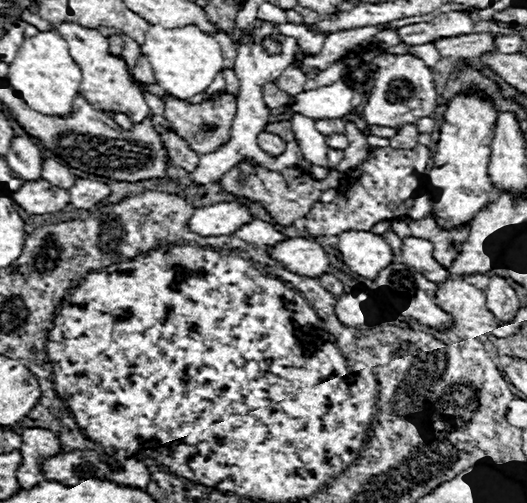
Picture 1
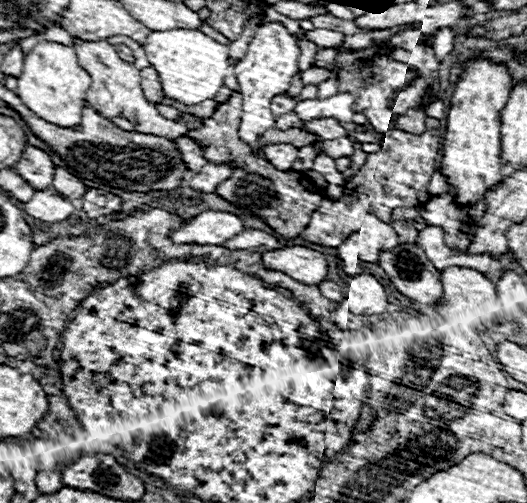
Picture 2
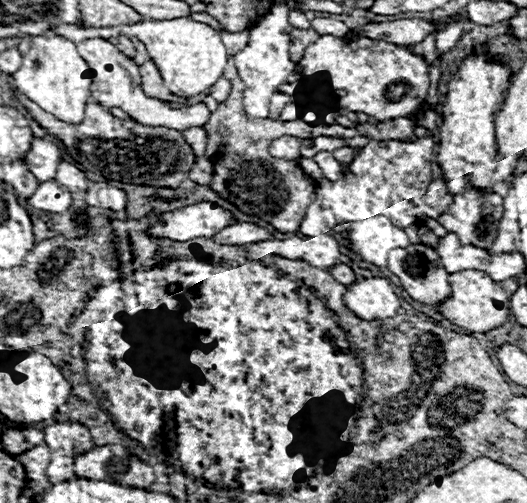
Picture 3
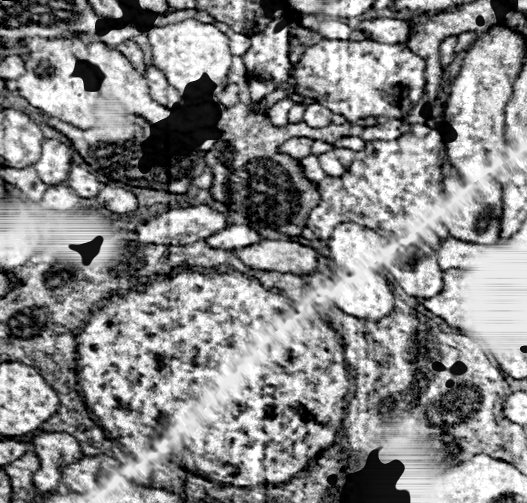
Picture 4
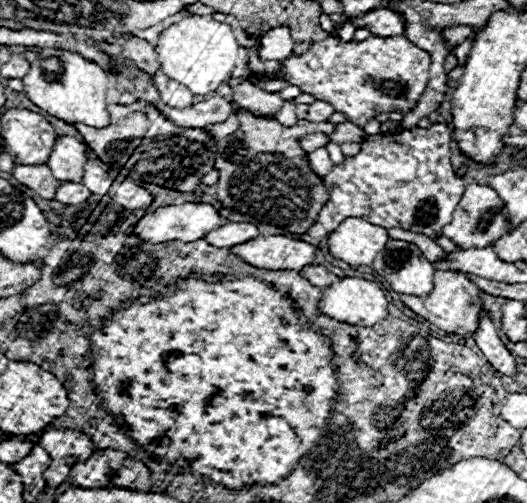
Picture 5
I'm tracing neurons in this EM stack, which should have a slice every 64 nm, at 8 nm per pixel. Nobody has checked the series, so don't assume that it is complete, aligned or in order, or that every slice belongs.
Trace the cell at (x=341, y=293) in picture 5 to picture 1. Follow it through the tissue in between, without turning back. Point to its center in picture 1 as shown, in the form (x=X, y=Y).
(x=354, y=309)

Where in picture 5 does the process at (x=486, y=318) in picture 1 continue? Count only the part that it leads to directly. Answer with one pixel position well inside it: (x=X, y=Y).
(x=455, y=306)

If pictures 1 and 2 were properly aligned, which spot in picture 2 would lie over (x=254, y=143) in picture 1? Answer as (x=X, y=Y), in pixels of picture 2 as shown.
(x=259, y=150)

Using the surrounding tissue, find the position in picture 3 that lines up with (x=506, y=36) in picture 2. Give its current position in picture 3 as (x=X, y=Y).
(x=499, y=48)

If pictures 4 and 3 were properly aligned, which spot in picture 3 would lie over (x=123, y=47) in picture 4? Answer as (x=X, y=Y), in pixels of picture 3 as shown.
(x=119, y=46)

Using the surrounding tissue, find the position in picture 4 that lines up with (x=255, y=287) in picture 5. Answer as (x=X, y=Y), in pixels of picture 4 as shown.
(x=249, y=292)

